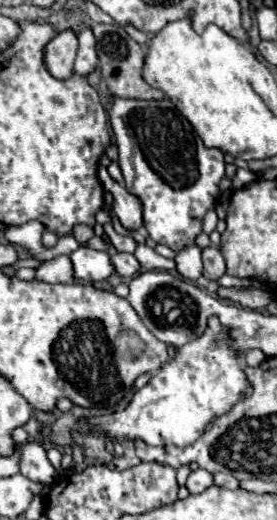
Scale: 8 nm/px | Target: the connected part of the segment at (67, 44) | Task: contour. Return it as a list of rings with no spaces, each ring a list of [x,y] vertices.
[[[73,30],[59,32],[45,48],[45,64],[47,70],[55,78],[69,78],[73,72],[73,62],[79,50],[77,34]]]

